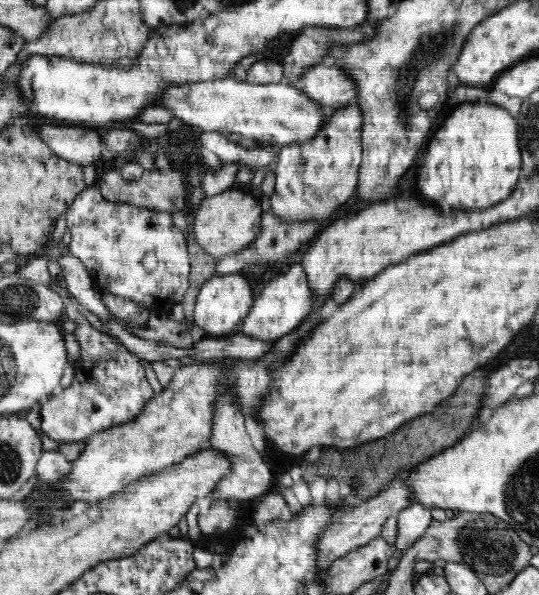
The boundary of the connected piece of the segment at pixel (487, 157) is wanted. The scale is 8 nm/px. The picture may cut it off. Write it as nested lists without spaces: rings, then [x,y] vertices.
[[[491,102],[460,103],[428,142],[424,166],[418,170],[414,192],[440,209],[487,209],[507,199],[522,175],[518,125],[507,109]]]

